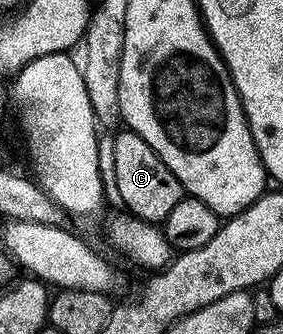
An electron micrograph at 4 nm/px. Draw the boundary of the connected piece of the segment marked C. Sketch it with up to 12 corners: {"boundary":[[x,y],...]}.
{"boundary":[[122,129],[111,179],[122,210],[162,224],[185,198],[149,141]]}

